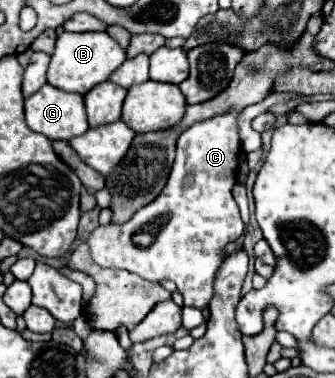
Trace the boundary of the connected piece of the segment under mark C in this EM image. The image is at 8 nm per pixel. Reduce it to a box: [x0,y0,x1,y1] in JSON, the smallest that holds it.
[86,111,244,309]

